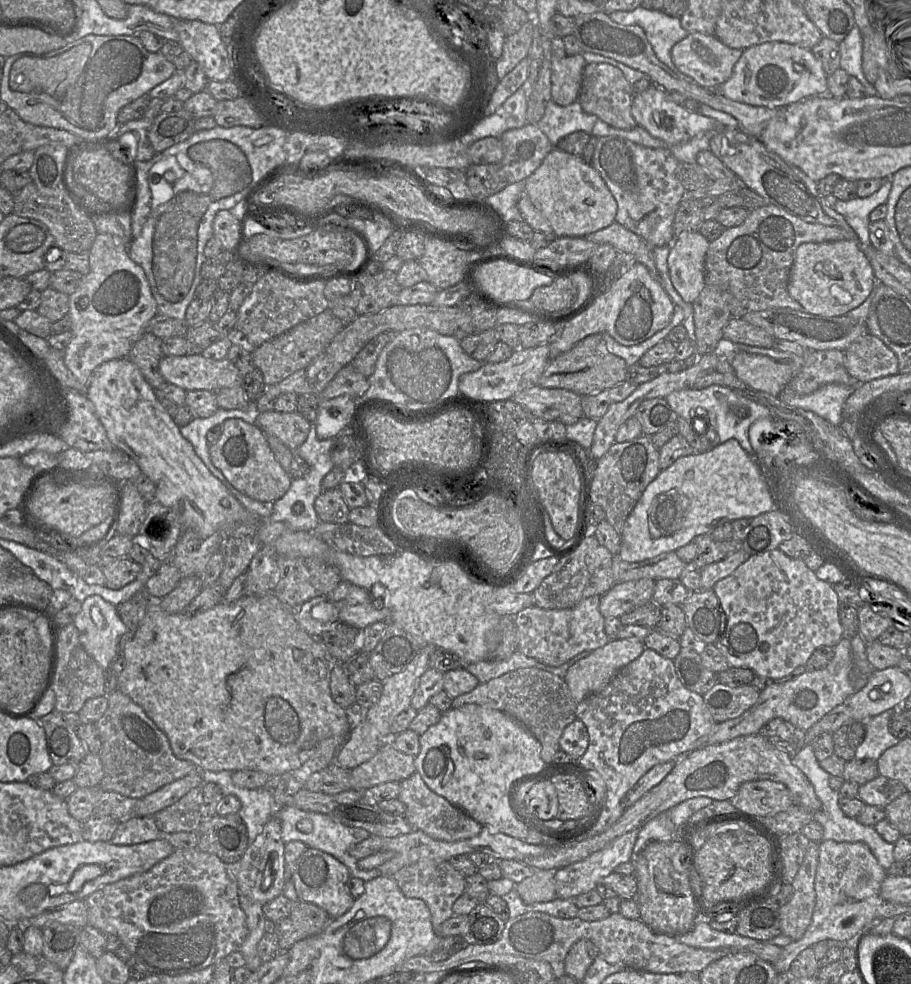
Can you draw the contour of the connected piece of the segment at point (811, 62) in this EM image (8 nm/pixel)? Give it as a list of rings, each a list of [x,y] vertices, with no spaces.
[[[767,42],[747,48],[736,63],[732,76],[719,88],[725,97],[752,106],[781,108],[802,99],[829,95],[828,75],[812,50],[785,42]]]

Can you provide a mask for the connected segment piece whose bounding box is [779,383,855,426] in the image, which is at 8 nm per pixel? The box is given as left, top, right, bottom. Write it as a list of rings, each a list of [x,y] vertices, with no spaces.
[[[831,383],[811,394],[797,395],[786,387],[779,397],[789,406],[811,411],[834,426],[840,426],[844,404],[854,390],[855,386]]]

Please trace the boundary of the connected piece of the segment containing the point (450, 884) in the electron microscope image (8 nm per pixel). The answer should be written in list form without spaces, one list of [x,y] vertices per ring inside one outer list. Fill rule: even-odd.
[[[423,859],[401,868],[392,878],[404,896],[421,899],[425,902],[430,911],[433,929],[437,935],[441,924],[453,915],[454,902],[464,893],[465,877],[455,870],[448,861]]]

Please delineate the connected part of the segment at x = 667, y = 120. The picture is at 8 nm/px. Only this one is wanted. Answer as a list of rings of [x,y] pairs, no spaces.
[[[652,84],[643,92],[633,96],[631,115],[637,125],[643,127],[653,137],[663,140],[669,146],[685,143],[700,133],[721,128],[713,118],[698,112],[691,112],[683,105],[669,100],[666,91],[656,84]]]

